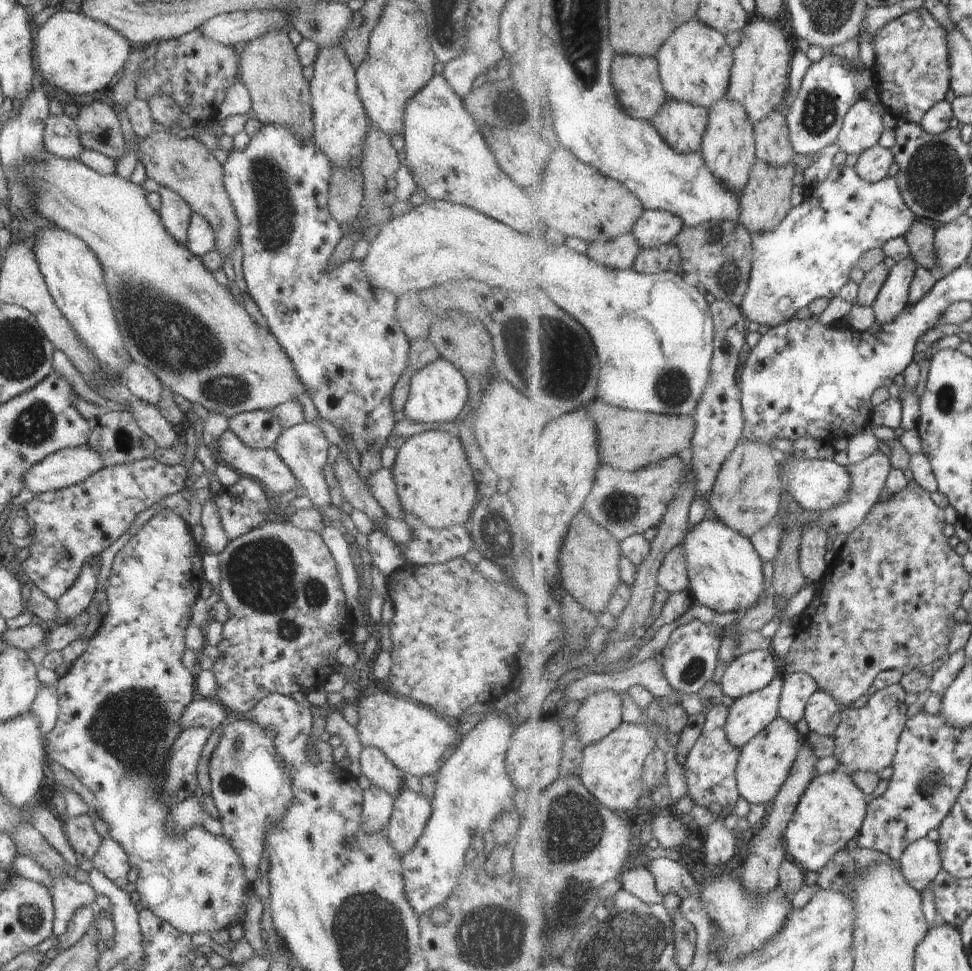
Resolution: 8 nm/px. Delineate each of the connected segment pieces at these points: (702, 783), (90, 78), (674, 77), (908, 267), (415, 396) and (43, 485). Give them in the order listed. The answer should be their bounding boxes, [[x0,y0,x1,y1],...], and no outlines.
[[685,701,744,810],[32,12,131,96],[657,18,736,110],[874,258,918,326],[403,358,468,424],[24,446,104,497]]

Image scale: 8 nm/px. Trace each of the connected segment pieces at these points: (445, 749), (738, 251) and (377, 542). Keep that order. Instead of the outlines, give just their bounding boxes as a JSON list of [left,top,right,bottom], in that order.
[[356,690,462,777],[675,221,755,306],[368,529,407,579]]

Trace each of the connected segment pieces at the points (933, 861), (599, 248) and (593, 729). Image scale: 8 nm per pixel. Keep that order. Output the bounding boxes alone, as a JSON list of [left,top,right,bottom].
[[900,838,944,893],[589,232,643,270],[575,690,624,747]]

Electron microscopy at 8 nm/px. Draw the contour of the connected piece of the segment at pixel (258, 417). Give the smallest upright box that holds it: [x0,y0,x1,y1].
[228,409,282,450]

